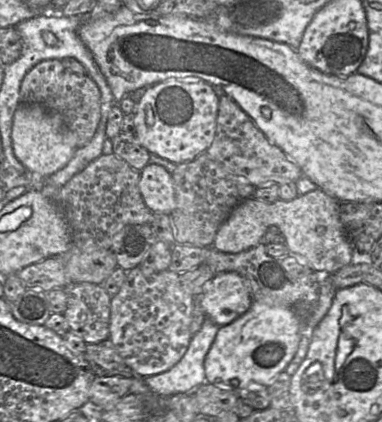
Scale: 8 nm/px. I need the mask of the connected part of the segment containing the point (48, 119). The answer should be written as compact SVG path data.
M21 103L13 117L11 132L15 157L31 174L48 177L65 167L77 149L76 137L69 132L61 117L40 104Z

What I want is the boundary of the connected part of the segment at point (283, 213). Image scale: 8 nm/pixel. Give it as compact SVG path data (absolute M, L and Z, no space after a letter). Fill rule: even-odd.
M317 188L303 195L298 195L291 201L277 199L273 203L265 203L254 197L241 201L220 226L212 248L224 253L239 253L246 251L262 241L262 237L270 226L277 226L284 237L290 254L302 260L309 268L319 275L332 275L334 272L352 264L355 258L355 248L352 245L340 218L340 202L334 197Z

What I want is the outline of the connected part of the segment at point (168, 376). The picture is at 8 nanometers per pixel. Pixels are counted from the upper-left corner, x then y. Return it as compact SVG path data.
M206 317L177 364L163 373L142 378L147 392L157 397L171 397L187 394L206 383L204 360L218 329L219 326Z

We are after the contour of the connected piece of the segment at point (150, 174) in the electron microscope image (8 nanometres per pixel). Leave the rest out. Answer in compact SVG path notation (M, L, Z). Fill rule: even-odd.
M148 163L140 171L139 190L153 213L170 215L175 209L175 190L172 174L164 167Z

